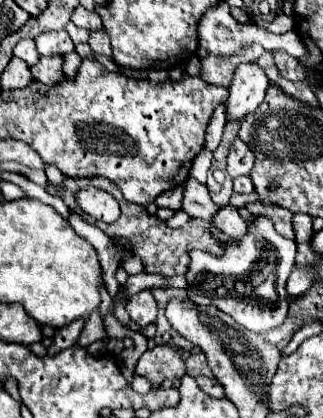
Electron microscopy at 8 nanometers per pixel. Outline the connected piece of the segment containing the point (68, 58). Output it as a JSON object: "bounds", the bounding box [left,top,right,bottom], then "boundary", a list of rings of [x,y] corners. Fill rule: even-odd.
{"bounds":[63,52,83,80],"boundary":[[[77,52],[65,54],[63,58],[65,58],[65,66],[63,66],[63,72],[65,72],[65,76],[67,76],[67,78],[71,78],[71,80],[73,80],[73,78],[77,76],[77,70],[79,70],[79,66],[81,66],[83,58],[81,58]]]}

